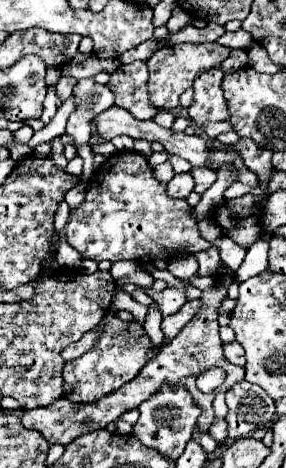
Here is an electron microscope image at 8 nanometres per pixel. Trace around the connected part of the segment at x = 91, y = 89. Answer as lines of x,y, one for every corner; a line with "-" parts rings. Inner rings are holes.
79,79
75,89
75,111
67,121
67,135
75,139
75,143
89,143
93,121
105,109
115,105
115,95
111,95
107,85
95,83
95,79

